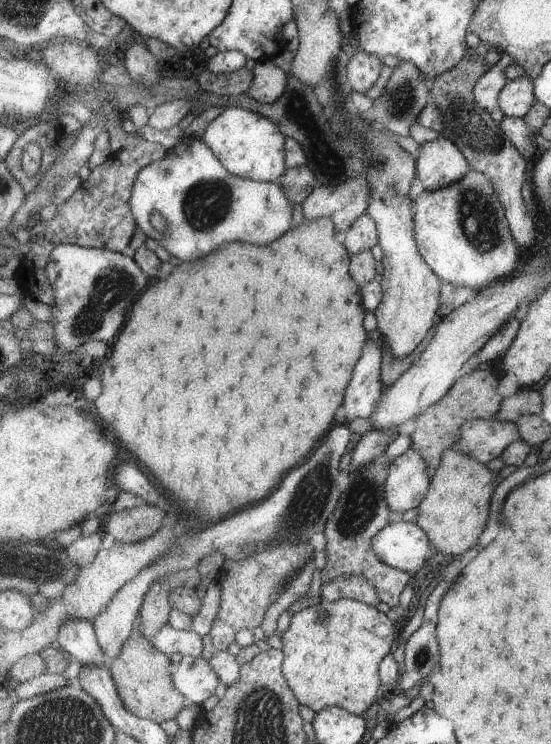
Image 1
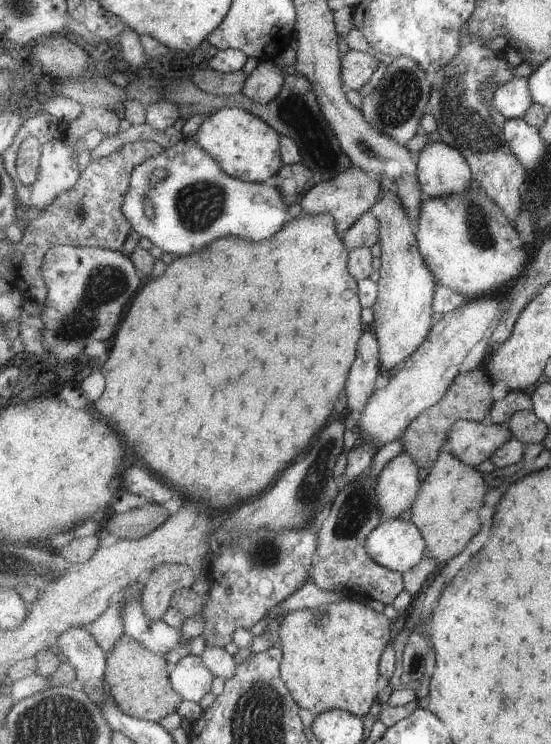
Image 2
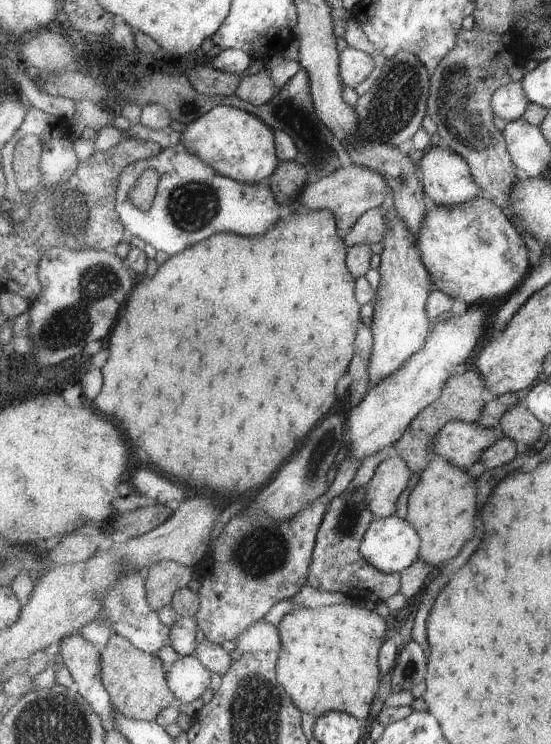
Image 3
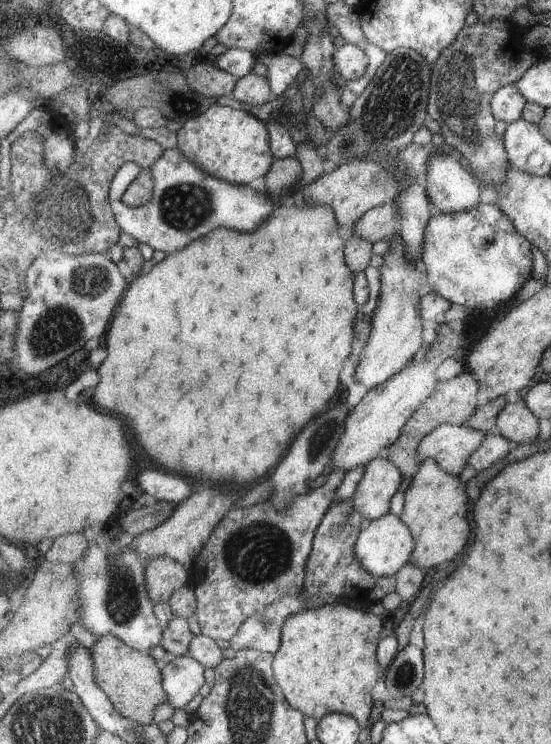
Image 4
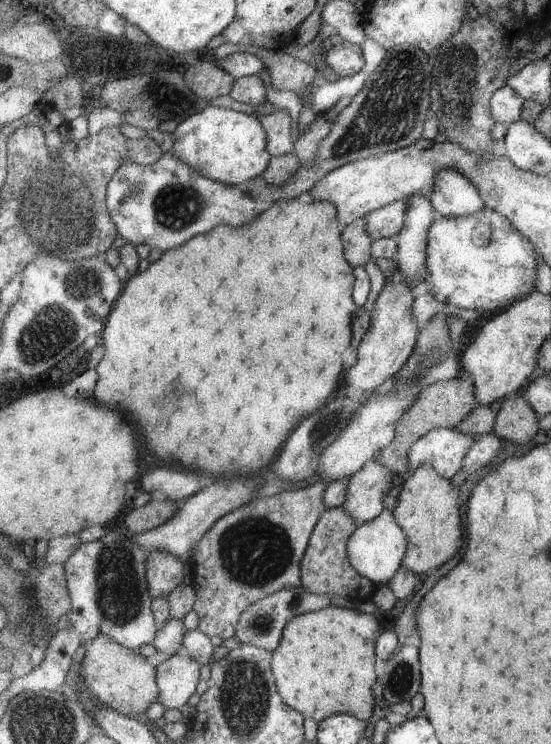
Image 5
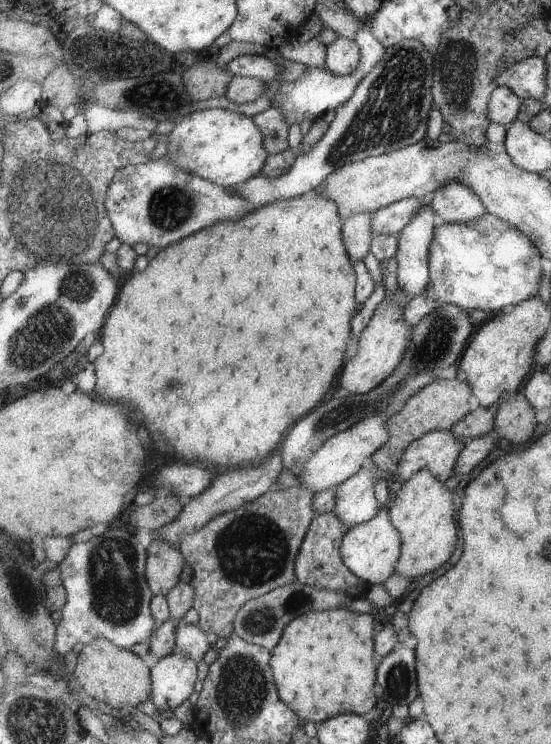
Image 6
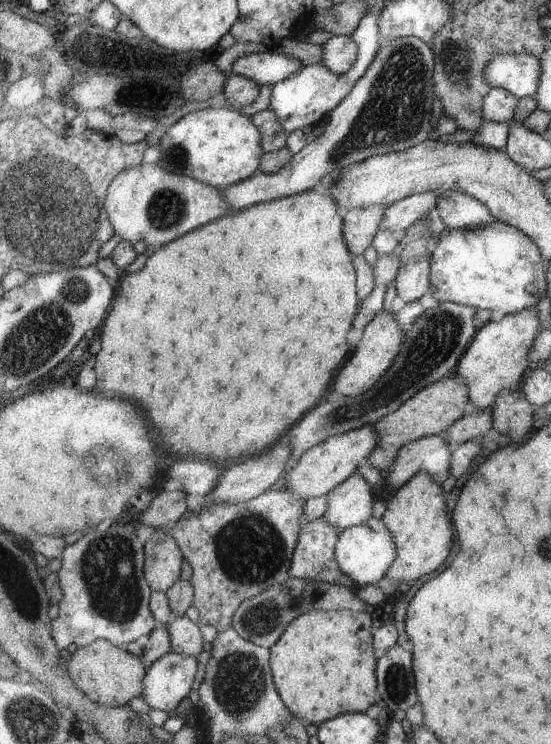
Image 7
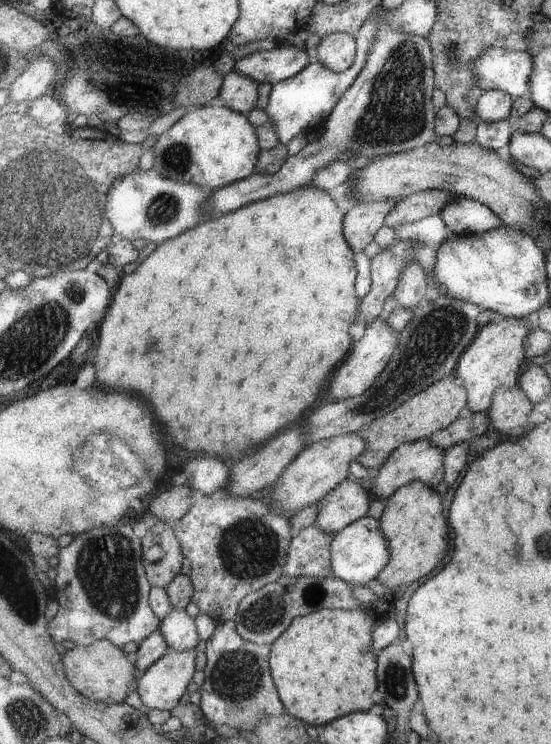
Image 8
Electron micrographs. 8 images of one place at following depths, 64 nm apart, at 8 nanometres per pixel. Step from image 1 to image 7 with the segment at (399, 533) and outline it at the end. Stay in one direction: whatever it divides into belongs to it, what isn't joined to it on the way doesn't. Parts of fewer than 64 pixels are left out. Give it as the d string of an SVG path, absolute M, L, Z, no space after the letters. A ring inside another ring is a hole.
M370 518L363 524L349 527L341 533L341 538L337 542L335 548L335 558L339 562L339 568L343 570L343 574L347 574L355 585L365 586L379 582L381 578L387 576L387 570L391 570L391 566L398 557L397 544L395 544L395 536L393 532L387 528L387 524L383 522L383 518Z

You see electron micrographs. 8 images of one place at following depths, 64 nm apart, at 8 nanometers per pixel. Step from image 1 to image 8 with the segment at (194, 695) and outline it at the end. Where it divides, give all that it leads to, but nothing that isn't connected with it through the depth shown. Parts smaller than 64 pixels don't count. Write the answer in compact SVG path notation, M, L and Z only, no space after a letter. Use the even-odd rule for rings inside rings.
M169 650L169 653L140 675L135 687L144 707L172 713L179 706L197 672L197 652Z

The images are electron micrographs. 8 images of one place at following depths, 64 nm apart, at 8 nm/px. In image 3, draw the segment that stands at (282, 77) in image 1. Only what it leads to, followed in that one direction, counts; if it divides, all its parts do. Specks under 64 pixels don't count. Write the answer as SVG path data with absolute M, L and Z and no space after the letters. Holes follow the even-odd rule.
M263 68L263 71L256 75L243 76L236 96L253 105L269 103L279 91L276 90L270 73Z

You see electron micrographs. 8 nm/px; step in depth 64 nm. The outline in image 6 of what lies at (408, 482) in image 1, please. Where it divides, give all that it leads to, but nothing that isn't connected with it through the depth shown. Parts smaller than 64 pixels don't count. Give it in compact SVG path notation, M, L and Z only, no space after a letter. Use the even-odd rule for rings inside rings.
M368 464L355 477L336 488L335 517L349 529L370 522L379 515L375 498L375 476L381 471L375 464Z

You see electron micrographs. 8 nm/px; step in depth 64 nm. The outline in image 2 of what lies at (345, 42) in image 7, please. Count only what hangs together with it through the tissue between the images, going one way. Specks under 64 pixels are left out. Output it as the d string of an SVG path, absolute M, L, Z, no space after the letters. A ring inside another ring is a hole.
M350 49L342 60L343 88L359 91L365 84L371 82L373 74L377 72L380 61L376 55L369 52Z

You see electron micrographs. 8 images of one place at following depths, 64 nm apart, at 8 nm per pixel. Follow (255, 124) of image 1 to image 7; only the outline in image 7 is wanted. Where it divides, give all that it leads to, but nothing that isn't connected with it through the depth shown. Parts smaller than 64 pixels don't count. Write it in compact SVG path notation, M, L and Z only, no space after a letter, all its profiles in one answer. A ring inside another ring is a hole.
M207 108L194 111L185 115L179 122L169 127L160 140L163 160L160 163L177 174L191 176L195 180L201 180L214 188L226 189L229 186L248 179L257 173L261 166L265 150L262 146L262 134L252 117L241 114L237 110L229 108Z

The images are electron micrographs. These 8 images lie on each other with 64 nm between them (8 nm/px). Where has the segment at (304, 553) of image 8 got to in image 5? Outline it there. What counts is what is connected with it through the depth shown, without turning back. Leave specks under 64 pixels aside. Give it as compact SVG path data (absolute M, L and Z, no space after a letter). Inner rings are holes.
M342 507L331 508L324 512L310 537L310 544L300 565L302 586L307 591L317 595L340 596L358 603L371 600L375 590L381 585L375 585L364 578L355 571L348 560L347 544L358 526Z

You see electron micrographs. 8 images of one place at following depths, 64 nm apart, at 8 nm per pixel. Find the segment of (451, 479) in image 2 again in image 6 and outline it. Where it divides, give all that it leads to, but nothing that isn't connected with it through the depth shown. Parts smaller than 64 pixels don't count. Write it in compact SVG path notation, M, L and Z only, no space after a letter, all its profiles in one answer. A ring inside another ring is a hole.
M428 469L421 470L397 492L388 512L402 539L402 557L396 566L397 574L409 580L419 579L447 564L459 542L457 510L453 506L453 492L447 484L439 481Z

